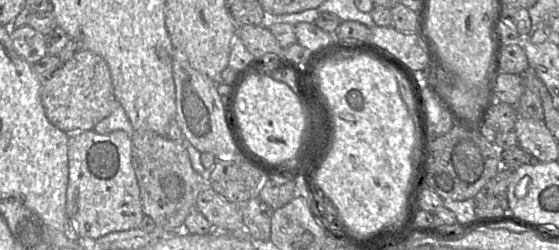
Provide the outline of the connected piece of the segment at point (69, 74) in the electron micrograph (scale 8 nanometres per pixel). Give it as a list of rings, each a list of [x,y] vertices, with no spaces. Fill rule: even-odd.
[[[89,50],[75,54],[73,58],[62,63],[51,77],[42,81],[41,100],[45,114],[53,125],[68,135],[93,130],[101,120],[108,117],[120,105],[114,94],[108,64],[100,55]]]

